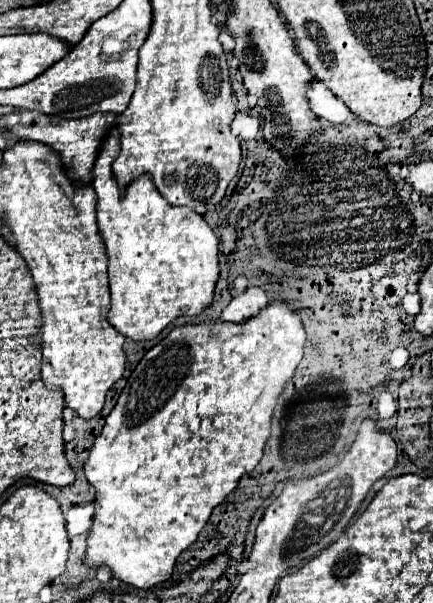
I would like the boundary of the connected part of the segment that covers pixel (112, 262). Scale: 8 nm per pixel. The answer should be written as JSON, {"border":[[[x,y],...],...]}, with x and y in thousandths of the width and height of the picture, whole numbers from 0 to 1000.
{"border":[[[273,209],[249,219],[245,235],[217,272],[217,315],[226,322],[226,378],[245,405],[249,421],[249,461],[259,507],[249,531],[291,561],[309,567],[360,561],[397,531],[411,524],[453,524],[480,511],[494,498],[494,478],[508,458],[503,438],[503,395],[494,381],[471,368],[471,362],[439,345],[402,345],[374,328],[356,312],[346,292],[323,292],[309,299],[286,322],[273,328],[273,305],[259,289],[259,265],[273,252]]]}

